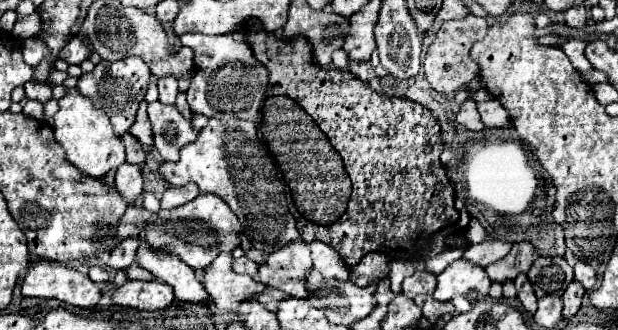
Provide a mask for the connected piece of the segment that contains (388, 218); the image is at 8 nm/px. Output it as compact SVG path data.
M255 21L255 27L251 25L251 27L245 31L245 35L247 35L247 41L255 41L255 43L249 43L249 45L251 45L251 49L253 49L255 57L257 57L257 61L261 61L261 63L267 67L267 71L269 71L267 95L269 95L269 97L271 97L271 95L285 95L285 97L291 97L291 99L295 99L295 101L315 119L315 123L319 125L319 129L329 137L331 145L333 145L333 147L337 149L337 153L341 155L341 159L343 159L343 163L345 163L345 171L349 173L351 183L353 183L351 197L349 197L349 201L347 201L345 213L341 213L341 217L335 219L333 223L309 223L307 219L303 219L303 227L299 227L301 239L307 241L307 243L309 243L309 241L315 241L315 239L325 241L327 245L331 245L331 247L343 257L343 261L345 261L349 267L353 267L355 263L359 263L361 257L367 255L369 251L383 253L383 255L389 257L391 261L395 261L395 259L407 259L407 261L411 261L411 259L423 257L423 255L427 253L427 249L431 247L431 237L433 237L433 233L437 233L437 231L443 229L443 227L453 227L453 225L457 223L457 219L459 219L459 213L457 213L455 207L453 207L453 187L451 187L451 181L449 181L449 177L447 177L447 171L445 171L443 163L439 161L439 155L441 155L441 151L443 151L443 143L441 143L441 131L439 131L437 117L435 117L427 107L423 107L421 103L415 103L415 101L405 99L405 97L387 97L387 95L381 95L381 93L373 91L367 83L359 81L351 71L341 71L341 69L331 69L331 71L327 71L325 67L319 67L319 65L313 61L313 49L311 49L307 37L295 37L293 41L291 41L291 39L285 39L285 41L283 41L283 39L275 37L275 33L265 31L265 29L261 27L259 21Z

